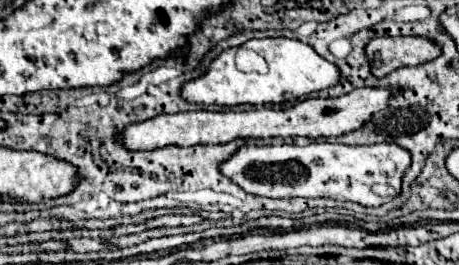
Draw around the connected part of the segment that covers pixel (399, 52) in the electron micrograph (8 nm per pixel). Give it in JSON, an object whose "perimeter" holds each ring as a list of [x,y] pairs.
{"perimeter":[[[383,36],[373,38],[367,44],[367,56],[371,60],[371,72],[377,78],[401,66],[419,66],[435,60],[441,54],[441,46],[421,36]]]}

